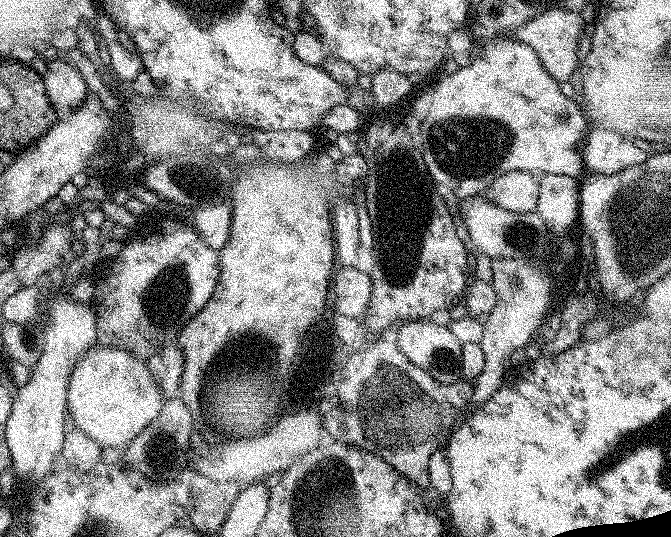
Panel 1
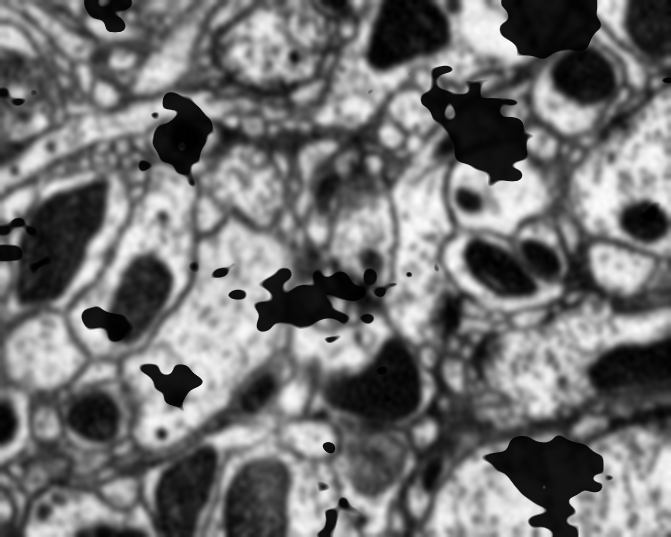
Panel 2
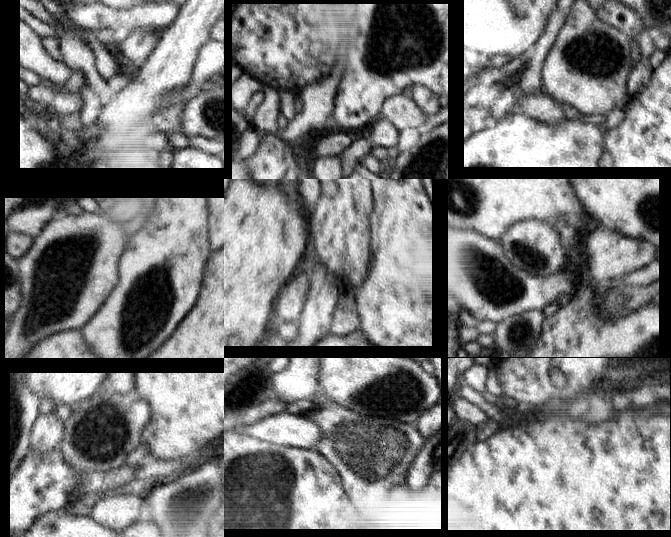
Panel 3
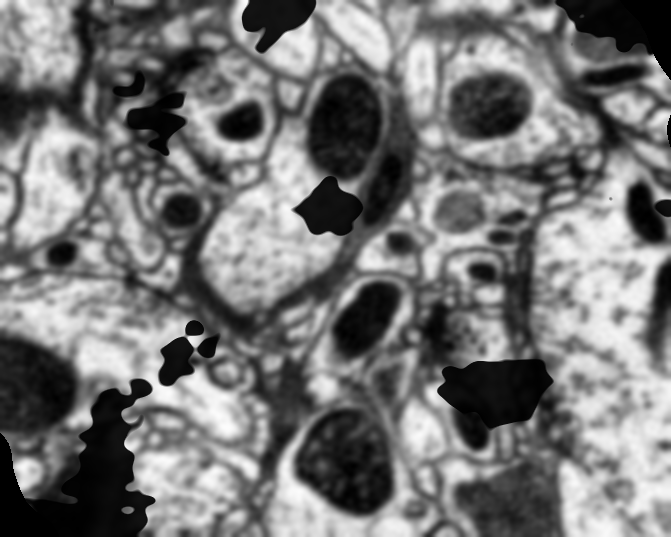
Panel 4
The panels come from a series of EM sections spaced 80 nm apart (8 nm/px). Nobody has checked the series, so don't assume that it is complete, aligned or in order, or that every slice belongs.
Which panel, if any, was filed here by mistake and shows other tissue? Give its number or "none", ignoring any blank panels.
none

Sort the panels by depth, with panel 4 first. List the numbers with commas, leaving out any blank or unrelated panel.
4, 1, 3, 2

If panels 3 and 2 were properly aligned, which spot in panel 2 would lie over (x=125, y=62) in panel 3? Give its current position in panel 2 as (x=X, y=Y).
(x=110, y=68)

